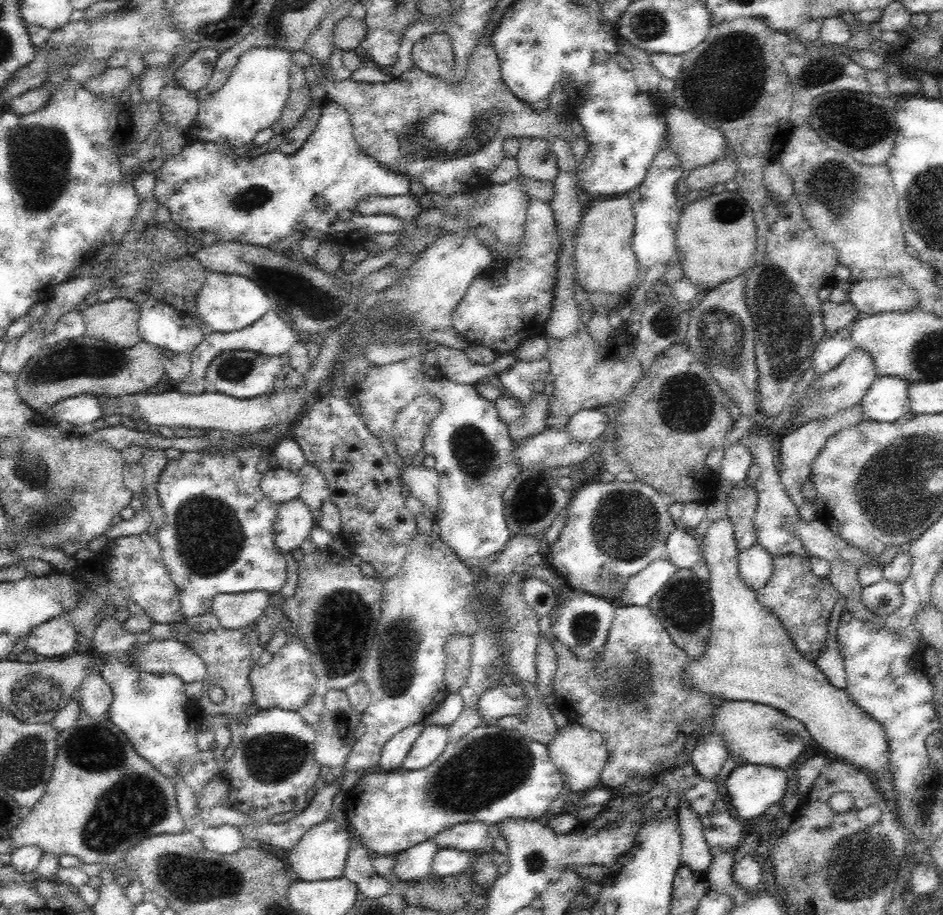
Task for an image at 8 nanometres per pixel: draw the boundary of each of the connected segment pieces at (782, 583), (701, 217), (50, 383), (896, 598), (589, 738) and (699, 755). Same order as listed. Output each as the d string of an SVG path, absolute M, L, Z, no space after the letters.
M786 554L773 560L772 577L756 591L760 604L772 611L784 625L796 649L809 661L815 661L828 634L828 617L839 598L839 592L832 588L827 577L818 577L811 572L810 557Z
M717 188L711 196L705 198L698 196L681 212L675 232L675 247L682 257L683 274L699 288L701 294L736 276L746 274L753 268L757 253L757 228L750 204L738 190L728 191L726 188Z
M84 334L74 339L55 340L54 344L38 344L26 366L14 376L15 387L24 404L44 415L53 404L72 394L108 394L112 398L144 394L144 390L162 378L164 363L160 349L144 340L130 348L118 348Z
M884 579L863 587L861 597L868 610L882 617L900 608L903 601L901 585Z
M569 722L562 730L556 732L547 747L550 760L562 773L563 780L570 790L582 792L580 795L583 795L600 785L602 770L608 760L608 751L600 732Z
M712 730L697 739L694 750L689 754L689 760L693 762L700 777L712 781L719 775L728 757L729 752L723 736Z

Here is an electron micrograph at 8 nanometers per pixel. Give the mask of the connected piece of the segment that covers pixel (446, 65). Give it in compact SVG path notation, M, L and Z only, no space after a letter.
M432 34L413 46L414 65L450 84L460 81L462 70L457 70L456 56L446 34Z

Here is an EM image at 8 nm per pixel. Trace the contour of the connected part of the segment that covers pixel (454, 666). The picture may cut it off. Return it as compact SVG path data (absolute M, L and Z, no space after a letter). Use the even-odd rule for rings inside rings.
M454 635L449 639L444 654L447 657L444 686L448 693L458 693L459 688L467 683L471 667L472 635Z

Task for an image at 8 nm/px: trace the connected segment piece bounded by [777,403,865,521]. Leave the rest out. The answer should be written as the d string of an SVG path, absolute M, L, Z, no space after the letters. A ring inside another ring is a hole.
M860 403L855 404L852 408L841 410L840 412L828 415L826 418L819 418L802 423L800 426L792 427L788 434L779 434L781 439L780 454L778 456L777 468L780 472L780 482L786 490L787 496L791 498L794 505L798 507L800 518L804 521L812 521L816 519L816 509L808 498L804 497L800 486L811 476L811 468L813 460L819 455L826 440L842 428L848 426L856 426L864 420L864 409Z

